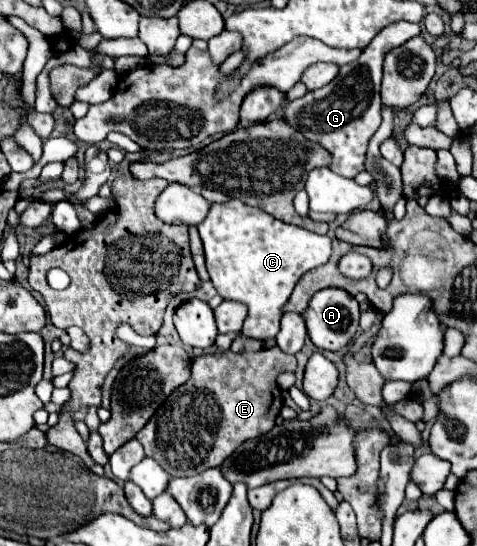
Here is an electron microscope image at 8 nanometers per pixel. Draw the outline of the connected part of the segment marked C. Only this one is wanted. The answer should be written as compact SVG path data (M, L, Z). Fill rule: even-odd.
M241 200L211 204L207 218L197 228L205 248L209 280L223 300L235 300L247 306L249 314L241 332L261 342L277 336L283 306L287 304L299 278L325 264L331 256L329 236L271 218L267 212L251 208Z

